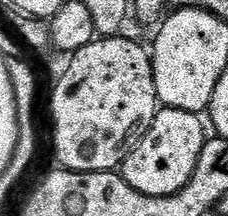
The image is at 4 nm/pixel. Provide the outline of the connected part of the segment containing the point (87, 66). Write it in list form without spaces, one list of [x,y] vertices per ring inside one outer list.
[[[125,35],[108,36],[105,38],[95,38],[91,44],[84,46],[80,51],[73,53],[69,57],[70,65],[62,72],[62,77],[58,80],[58,85],[54,88],[54,93],[50,96],[50,116],[54,119],[54,156],[59,160],[61,167],[68,172],[113,172],[121,165],[124,153],[131,143],[135,134],[141,133],[156,118],[159,110],[158,95],[156,94],[156,82],[154,81],[154,61],[151,53],[146,52],[134,40],[125,40]]]

